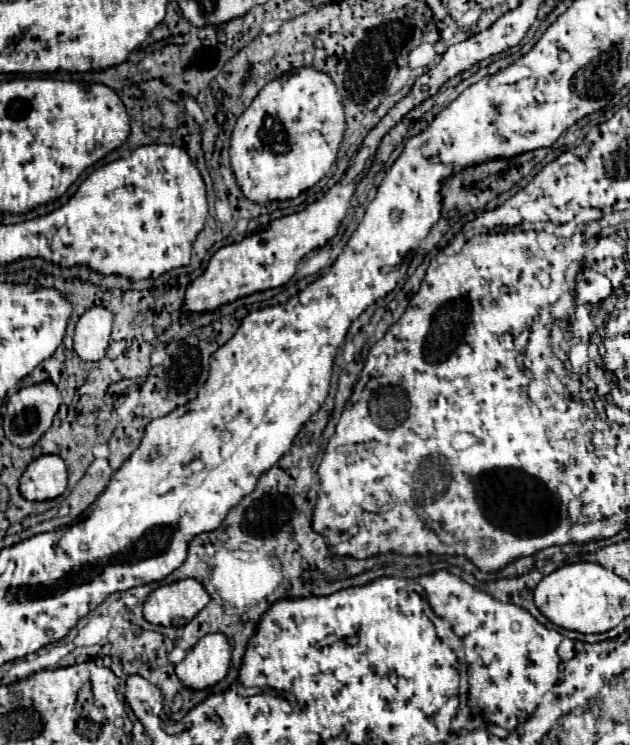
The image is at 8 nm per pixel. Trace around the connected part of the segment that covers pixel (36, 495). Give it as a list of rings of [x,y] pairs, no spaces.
[[[59,455],[37,457],[23,473],[19,491],[27,501],[47,501],[59,497],[67,487],[67,469]]]

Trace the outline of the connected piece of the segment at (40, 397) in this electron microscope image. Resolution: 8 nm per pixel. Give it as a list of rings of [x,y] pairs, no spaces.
[[[49,381],[41,383],[41,385],[19,389],[15,395],[9,397],[9,403],[7,403],[7,415],[3,419],[5,437],[17,447],[33,447],[51,427],[51,421],[59,409],[59,403],[61,403],[61,393]]]

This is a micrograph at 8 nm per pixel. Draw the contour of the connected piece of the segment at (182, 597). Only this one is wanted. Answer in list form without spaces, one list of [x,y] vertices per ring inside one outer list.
[[[183,579],[157,587],[147,597],[143,615],[153,625],[171,627],[177,619],[181,623],[189,623],[209,601],[209,593],[197,579]]]

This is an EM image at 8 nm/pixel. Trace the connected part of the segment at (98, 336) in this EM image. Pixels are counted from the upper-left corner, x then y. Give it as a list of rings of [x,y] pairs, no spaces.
[[[93,307],[83,313],[75,325],[73,349],[85,361],[99,361],[109,347],[111,311],[105,307]]]

